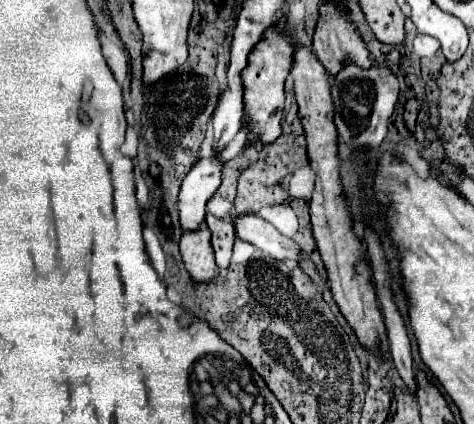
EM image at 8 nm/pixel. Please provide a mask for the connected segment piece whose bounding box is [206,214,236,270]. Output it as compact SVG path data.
M206 214L206 224L212 232L212 246L216 252L216 264L226 270L232 256L232 244L234 244L234 226L228 220L220 220L212 214Z

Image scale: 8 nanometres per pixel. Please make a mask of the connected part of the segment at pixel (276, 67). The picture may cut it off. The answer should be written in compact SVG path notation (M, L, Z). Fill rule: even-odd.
M268 28L262 42L250 54L248 66L242 72L244 82L244 118L248 126L248 142L272 144L282 128L282 108L284 108L284 80L292 64L292 44L282 38L284 28Z

